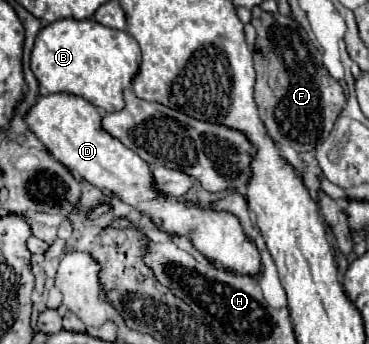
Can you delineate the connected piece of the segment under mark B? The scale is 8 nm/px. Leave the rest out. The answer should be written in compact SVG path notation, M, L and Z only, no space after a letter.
M65 18L39 32L31 54L31 72L49 94L65 92L81 96L109 114L125 108L123 90L131 86L139 62L141 48L127 32L107 28L95 20Z

